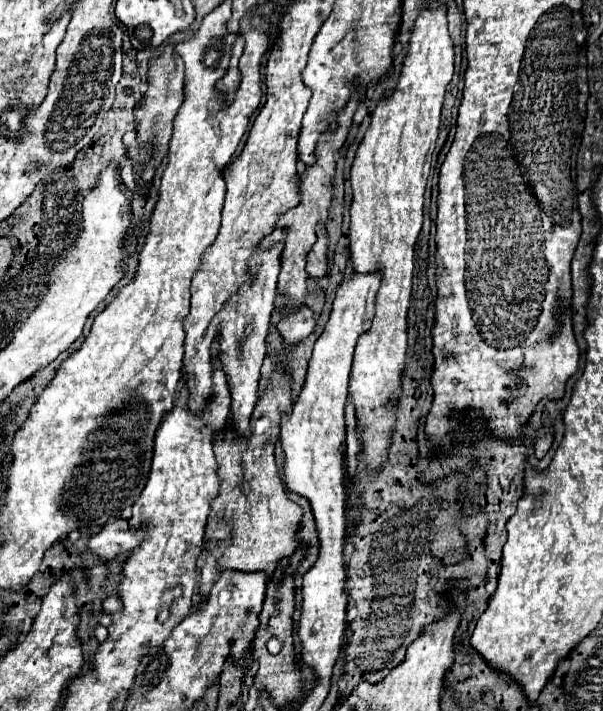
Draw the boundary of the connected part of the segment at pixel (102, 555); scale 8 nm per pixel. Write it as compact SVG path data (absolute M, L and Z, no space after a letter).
M117 519L105 525L97 535L91 537L89 549L103 561L111 561L121 553L131 553L145 539L145 529L131 529L127 519Z

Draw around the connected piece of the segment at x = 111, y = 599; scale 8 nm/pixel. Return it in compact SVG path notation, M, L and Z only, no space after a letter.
M107 595L105 599L103 599L103 609L109 613L109 615L115 615L117 611L121 613L123 609L121 609L123 605L121 605L121 599L117 597L117 595Z

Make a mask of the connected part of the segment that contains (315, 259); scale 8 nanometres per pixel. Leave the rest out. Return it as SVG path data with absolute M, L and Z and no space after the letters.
M317 231L317 243L313 245L309 253L307 273L311 277L325 277L329 275L329 263L327 263L327 233Z

